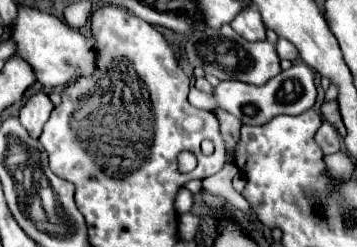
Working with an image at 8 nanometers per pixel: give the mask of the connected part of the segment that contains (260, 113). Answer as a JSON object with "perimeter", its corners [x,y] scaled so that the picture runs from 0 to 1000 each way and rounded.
{"perimeter":[[[832,255],[815,279],[787,287],[776,312],[748,328],[737,352],[714,352],[714,344],[669,336],[669,328],[619,328],[597,360],[597,377],[569,377],[569,368],[535,352],[529,417],[546,425],[552,441],[580,441],[580,449],[625,441],[692,506],[742,506],[748,490],[759,490],[759,474],[838,466],[838,457],[871,441],[882,417],[882,385],[888,385],[877,320],[882,320],[882,296],[860,263]]]}

